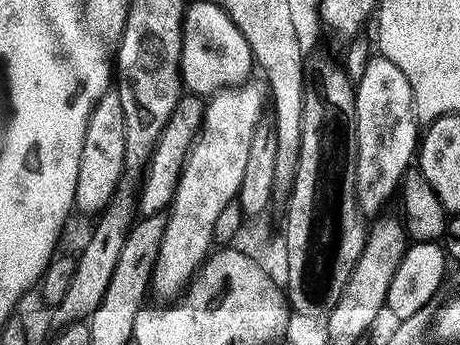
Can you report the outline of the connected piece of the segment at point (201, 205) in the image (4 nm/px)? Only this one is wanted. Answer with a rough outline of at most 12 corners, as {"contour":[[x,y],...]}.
{"contour":[[247,79],[205,102],[160,239],[152,293],[177,298],[211,252],[268,105]]}

